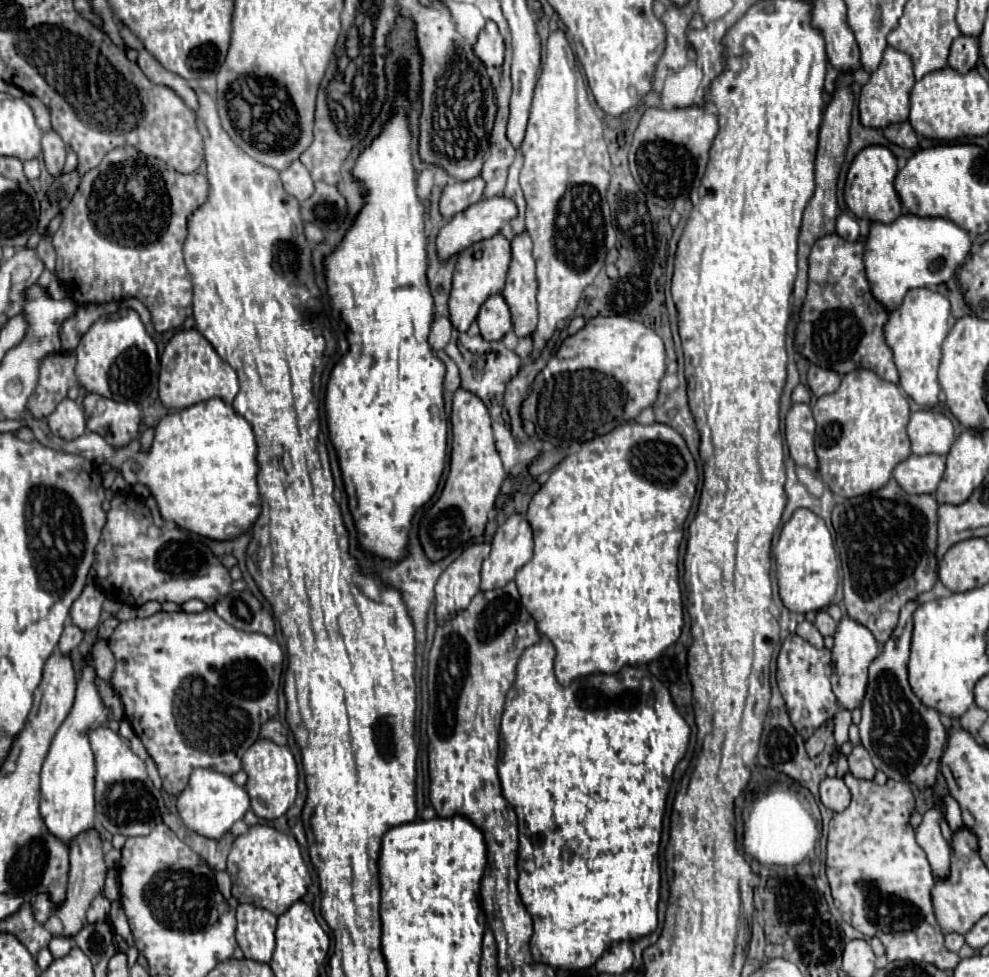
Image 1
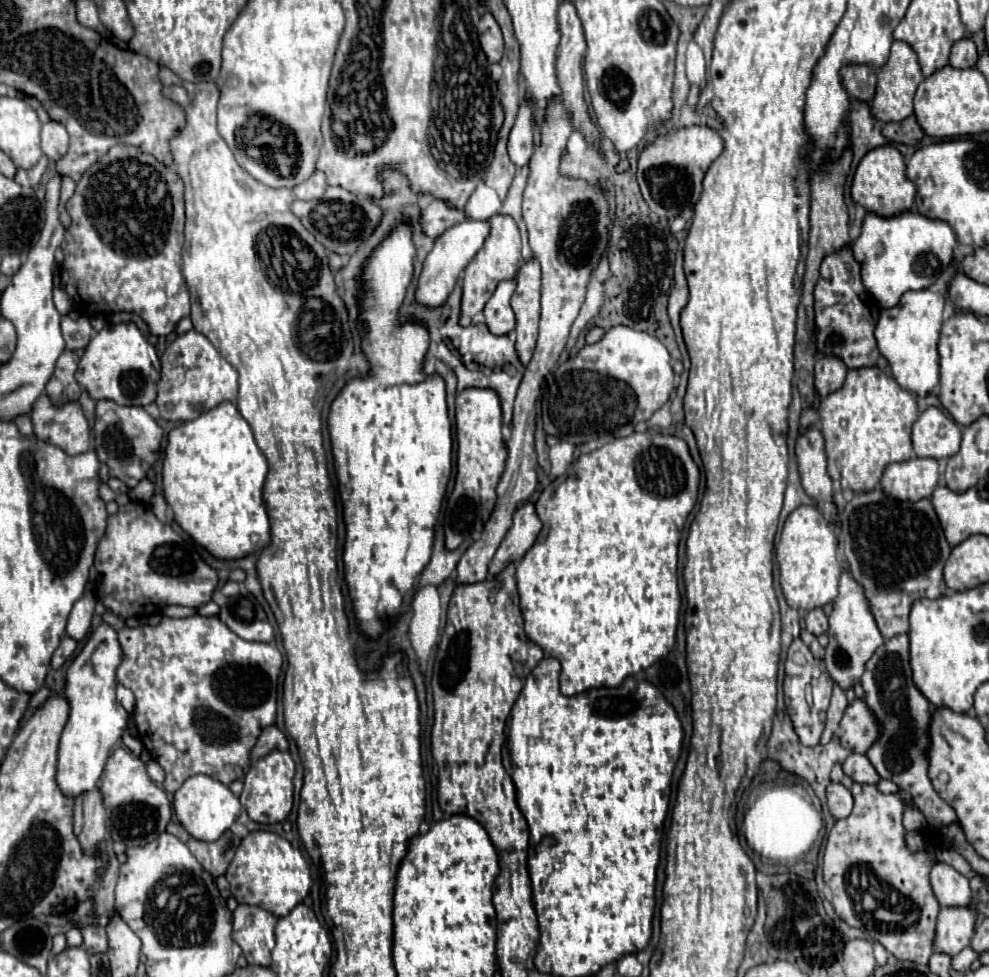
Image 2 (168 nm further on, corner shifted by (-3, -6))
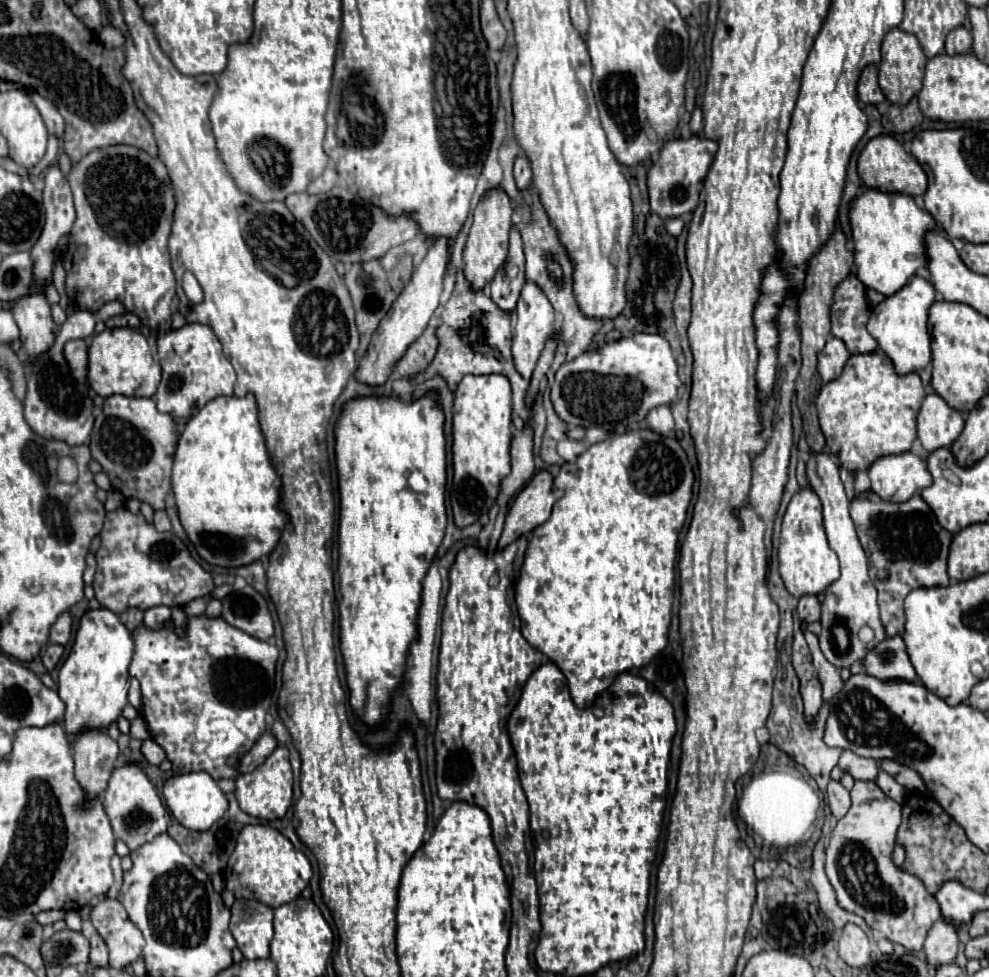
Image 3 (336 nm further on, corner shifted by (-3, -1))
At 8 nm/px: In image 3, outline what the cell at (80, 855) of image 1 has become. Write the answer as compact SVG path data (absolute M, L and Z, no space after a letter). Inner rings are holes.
M83 730L73 742L73 752L75 778L81 788L89 798L101 796L117 764L117 742L107 734L107 730Z

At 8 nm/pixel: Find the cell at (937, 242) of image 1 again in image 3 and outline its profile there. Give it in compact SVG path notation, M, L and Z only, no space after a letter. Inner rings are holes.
M869 188L851 200L849 220L855 244L857 278L863 286L891 296L901 290L919 268L927 266L925 232L935 228L935 220L919 210L911 196Z

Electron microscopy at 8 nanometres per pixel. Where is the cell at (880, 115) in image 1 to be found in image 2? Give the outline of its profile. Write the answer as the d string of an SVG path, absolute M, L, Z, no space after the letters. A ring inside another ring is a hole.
M895 41L891 45L891 55L889 55L889 61L881 67L881 71L877 73L877 91L875 91L875 97L873 101L869 103L871 105L871 115L883 123L889 123L889 121L903 121L907 119L911 113L913 113L913 95L915 95L915 89L917 85L923 81L923 73L919 69L919 63L917 63L917 55L915 51L903 43L903 41Z

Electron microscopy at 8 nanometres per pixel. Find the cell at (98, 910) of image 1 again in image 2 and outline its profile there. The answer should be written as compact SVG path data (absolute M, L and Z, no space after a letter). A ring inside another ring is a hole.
M87 925L83 931L83 947L89 951L89 953L101 953L101 951L107 951L107 933L105 933L105 927L101 925Z

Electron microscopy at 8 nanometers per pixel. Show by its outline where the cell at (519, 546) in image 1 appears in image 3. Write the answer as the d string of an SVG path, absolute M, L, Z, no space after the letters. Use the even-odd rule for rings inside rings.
M539 470L513 498L499 540L499 550L517 540L521 534L529 534L533 528L543 524L551 516L551 508L559 496L561 492L553 488L551 472Z

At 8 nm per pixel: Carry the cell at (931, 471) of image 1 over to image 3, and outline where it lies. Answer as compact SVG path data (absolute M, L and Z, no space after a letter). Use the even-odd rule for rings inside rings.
M911 452L877 458L867 476L871 490L885 502L905 502L933 482L925 458Z

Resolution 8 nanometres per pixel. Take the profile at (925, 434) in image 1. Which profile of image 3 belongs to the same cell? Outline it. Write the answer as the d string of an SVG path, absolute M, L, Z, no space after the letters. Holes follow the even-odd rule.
M939 394L925 396L917 416L917 436L927 452L949 448L963 430L963 414L953 410Z

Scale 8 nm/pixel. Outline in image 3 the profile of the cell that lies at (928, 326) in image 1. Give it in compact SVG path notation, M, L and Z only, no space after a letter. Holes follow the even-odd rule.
M915 276L893 296L887 296L881 304L873 308L873 314L867 322L869 334L877 340L879 348L893 360L899 374L919 372L925 364L931 362L931 336L927 330L929 306L935 302L935 288L929 280Z

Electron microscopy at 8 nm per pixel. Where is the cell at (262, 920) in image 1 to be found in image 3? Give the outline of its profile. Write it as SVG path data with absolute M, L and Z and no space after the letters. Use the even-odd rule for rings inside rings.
M235 900L231 906L231 924L229 930L237 942L237 948L245 958L269 958L269 944L273 940L273 908L257 902L257 900Z

